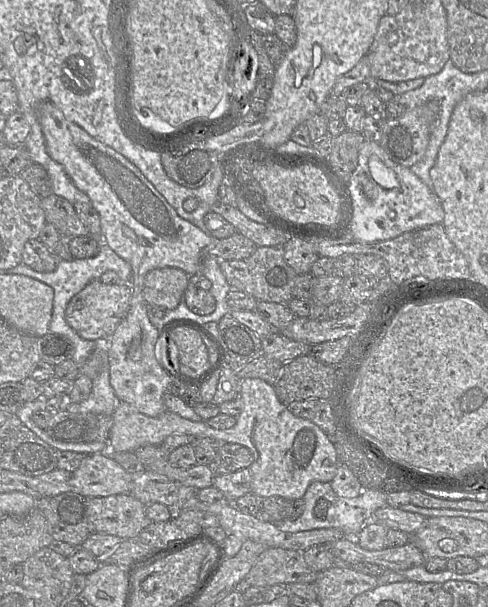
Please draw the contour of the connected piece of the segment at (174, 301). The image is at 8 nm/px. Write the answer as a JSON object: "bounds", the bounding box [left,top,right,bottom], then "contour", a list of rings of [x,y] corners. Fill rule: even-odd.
{"bounds":[143,267,189,309],"contour":[[[175,267],[153,269],[145,276],[143,297],[152,306],[174,309],[184,296],[189,277],[185,271]]]}

